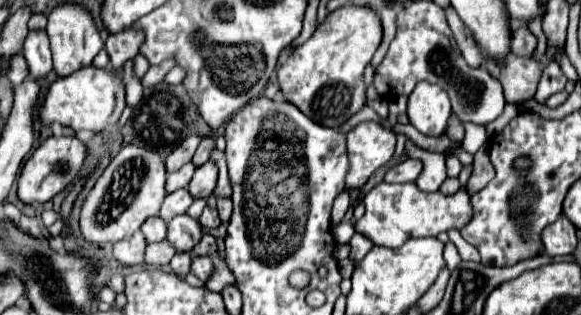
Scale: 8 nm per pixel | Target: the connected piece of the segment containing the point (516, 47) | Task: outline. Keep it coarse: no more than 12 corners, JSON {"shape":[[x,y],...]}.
{"shape":[[527,29],[513,31],[511,51],[519,57],[533,57],[537,37]]}

